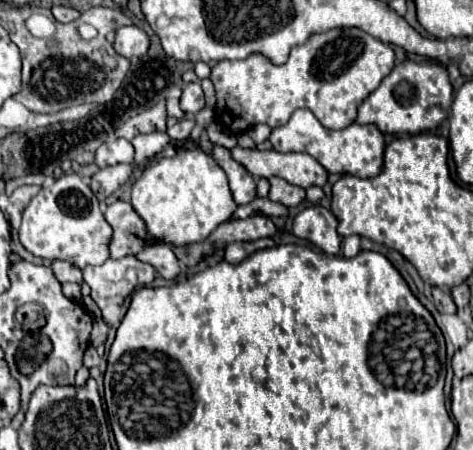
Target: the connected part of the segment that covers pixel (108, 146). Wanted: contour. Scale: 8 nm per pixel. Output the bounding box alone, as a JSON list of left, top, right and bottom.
[96,139,134,167]

